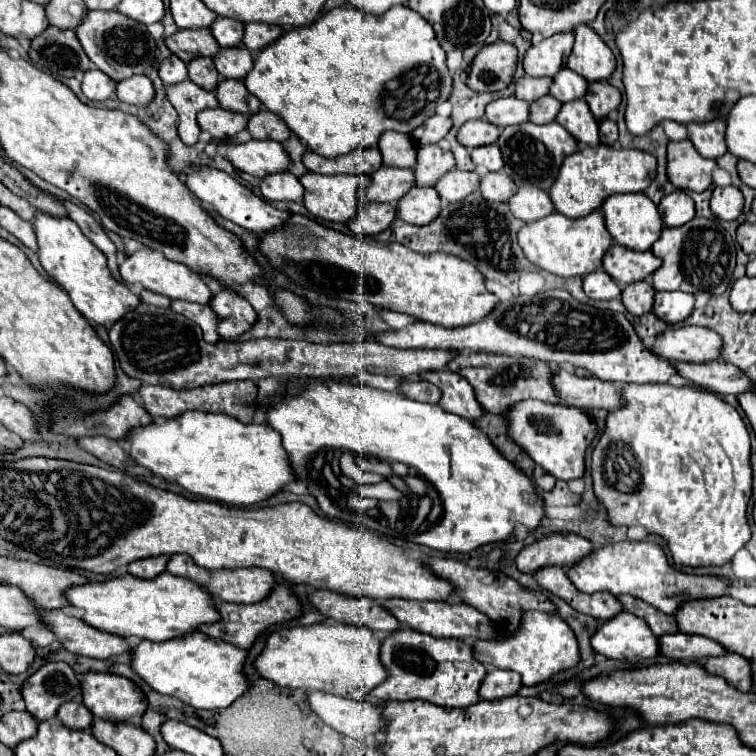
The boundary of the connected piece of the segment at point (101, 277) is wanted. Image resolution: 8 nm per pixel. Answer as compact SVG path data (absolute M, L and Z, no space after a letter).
M37 211L33 223L39 243L37 253L43 269L69 293L73 305L81 311L81 315L87 321L97 325L113 325L125 313L139 307L139 295L113 277L113 273L107 267L107 257L81 233L79 225L73 219L57 219Z

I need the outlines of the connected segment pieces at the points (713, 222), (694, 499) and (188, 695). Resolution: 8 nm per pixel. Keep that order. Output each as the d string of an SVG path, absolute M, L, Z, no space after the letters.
M693 217L681 227L663 227L659 239L653 243L651 253L663 259L663 265L653 271L655 291L687 291L699 293L707 291L711 295L721 295L729 289L735 269L735 241L721 227L717 219Z
M647 383L647 385L623 385L623 397L627 399L627 407L617 409L609 413L607 417L607 429L601 435L591 461L591 477L593 477L593 489L601 503L607 509L609 521L613 525L645 525L649 533L657 533L665 537L673 559L677 565L683 567L707 567L707 565L725 565L733 559L733 555L749 541L751 527L747 521L747 505L751 501L751 463L749 463L749 433L747 427L737 413L735 407L725 403L715 393L697 391L691 387L673 387L669 383Z
M195 631L185 639L171 639L163 643L141 641L133 649L131 667L147 681L149 687L163 695L181 699L195 709L223 709L251 687L251 681L243 673L247 655L249 651L245 649Z

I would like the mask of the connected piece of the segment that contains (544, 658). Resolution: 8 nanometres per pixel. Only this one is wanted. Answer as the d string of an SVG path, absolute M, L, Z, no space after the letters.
M525 613L523 625L517 633L513 633L509 639L493 641L493 643L481 643L475 641L475 655L481 663L493 669L509 669L517 671L523 677L523 685L535 687L539 683L549 681L561 671L567 671L575 667L579 657L579 645L571 631L571 627L559 617L559 615L547 615L547 613Z

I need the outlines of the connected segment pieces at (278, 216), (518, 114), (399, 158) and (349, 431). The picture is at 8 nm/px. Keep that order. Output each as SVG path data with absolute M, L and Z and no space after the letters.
M197 167L193 175L187 177L187 187L213 211L217 211L221 217L241 225L247 231L253 233L269 233L273 229L279 229L285 225L285 221L289 219L291 211L283 211L283 209L275 209L269 201L259 199L257 195L253 195L251 189L243 187L241 183L237 183L231 175L225 175L221 171L209 171L207 167Z
M503 97L495 99L485 107L485 119L493 125L507 127L529 121L529 105L517 97Z
M383 131L377 149L381 151L383 165L391 165L391 167L413 167L417 159L417 147L413 139L397 131Z
M309 383L301 395L275 397L275 403L267 411L267 423L281 433L283 449L289 453L299 481L307 481L307 473L325 473L323 465L331 465L337 449L377 457L381 461L399 461L425 477L437 489L439 503L435 503L429 513L419 513L417 531L411 527L411 523L401 531L401 539L405 541L427 545L437 551L469 553L481 545L511 539L515 535L515 523L527 527L527 531L535 531L545 517L545 503L533 481L519 467L507 461L491 439L471 421L443 411L441 405L419 403L397 393L371 389L357 383Z

